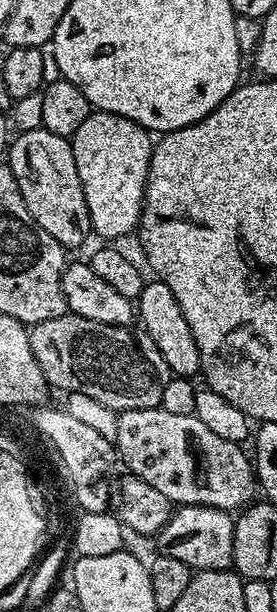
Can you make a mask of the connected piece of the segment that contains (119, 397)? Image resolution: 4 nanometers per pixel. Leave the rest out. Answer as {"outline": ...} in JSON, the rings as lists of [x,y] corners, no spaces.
{"outline":[[[68,312],[53,320],[39,322],[30,327],[29,333],[33,356],[54,389],[56,386],[62,392],[84,394],[112,412],[122,412],[158,407],[165,396],[165,388],[173,377],[157,344],[153,344],[153,340],[145,332],[134,334],[133,331],[134,329],[125,326],[110,326],[97,320],[85,320]]]}

